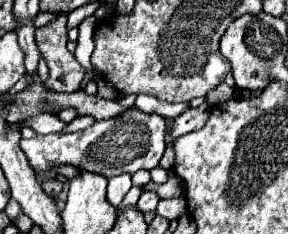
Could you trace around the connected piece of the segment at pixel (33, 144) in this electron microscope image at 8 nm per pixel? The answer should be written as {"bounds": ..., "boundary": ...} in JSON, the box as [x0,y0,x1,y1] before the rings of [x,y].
{"bounds":[20,106,166,206],"boundary":[[[132,106],[124,112],[124,116],[114,116],[112,120],[94,122],[90,128],[74,134],[46,134],[46,136],[34,136],[30,140],[20,140],[20,146],[30,162],[32,168],[40,170],[52,170],[56,164],[70,164],[80,166],[88,172],[102,174],[108,178],[108,202],[112,206],[118,206],[126,192],[132,188],[130,174],[146,168],[152,170],[158,166],[166,142],[166,118],[160,114],[146,114],[140,108]]]}

